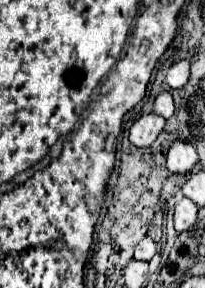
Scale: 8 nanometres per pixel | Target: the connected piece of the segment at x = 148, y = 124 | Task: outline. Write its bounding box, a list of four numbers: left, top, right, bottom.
[129,113,165,149]

